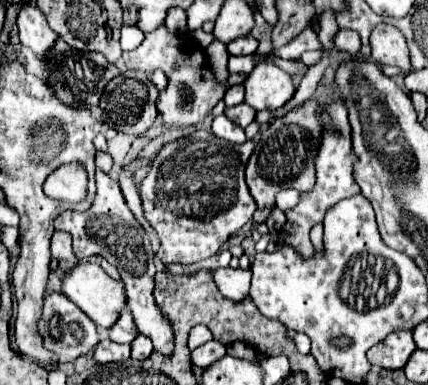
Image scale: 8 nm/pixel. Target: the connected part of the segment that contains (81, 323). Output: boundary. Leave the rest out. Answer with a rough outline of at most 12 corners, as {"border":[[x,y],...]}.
{"border":[[63,293],[45,297],[39,331],[59,363],[99,343],[97,325]]}

